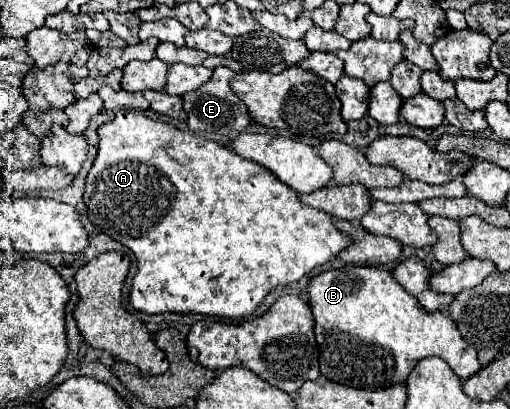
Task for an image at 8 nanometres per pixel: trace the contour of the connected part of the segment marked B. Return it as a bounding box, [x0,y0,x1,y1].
[307,265,481,389]

